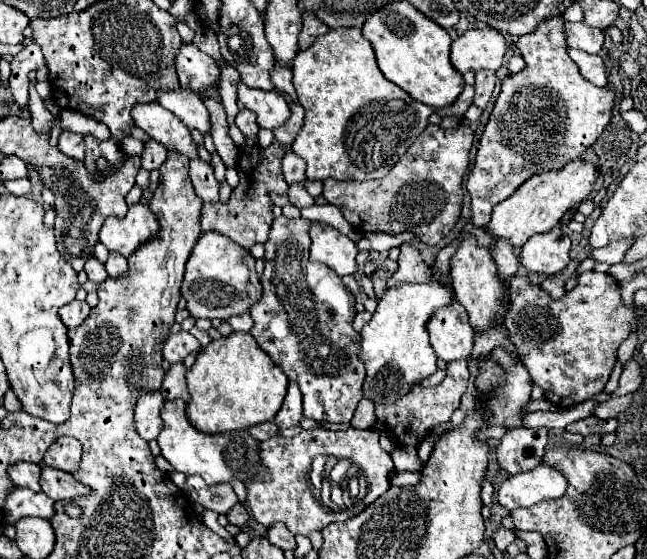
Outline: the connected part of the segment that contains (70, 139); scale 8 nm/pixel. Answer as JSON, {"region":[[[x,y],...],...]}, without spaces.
{"region":[[[61,133],[57,147],[59,147],[61,153],[65,153],[67,157],[71,157],[75,161],[83,161],[85,159],[83,135],[77,135],[77,133]]]}

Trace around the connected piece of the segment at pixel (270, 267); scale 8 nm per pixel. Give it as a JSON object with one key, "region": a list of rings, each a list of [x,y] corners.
{"region":[[[285,215],[273,219],[269,239],[265,243],[265,271],[261,277],[263,295],[257,305],[249,311],[255,325],[251,335],[257,339],[259,347],[271,355],[273,361],[281,365],[289,381],[297,383],[303,393],[303,415],[315,421],[327,423],[347,423],[353,417],[357,403],[363,397],[365,383],[365,363],[359,359],[361,335],[351,327],[355,311],[355,297],[343,285],[341,277],[325,265],[309,261],[309,229],[313,221],[309,219],[287,219]]]}

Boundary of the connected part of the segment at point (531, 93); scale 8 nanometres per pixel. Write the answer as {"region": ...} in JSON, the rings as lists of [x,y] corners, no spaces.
{"region":[[[543,21],[537,27],[537,33],[521,35],[517,41],[521,57],[525,59],[525,69],[521,73],[509,75],[501,83],[501,93],[497,97],[495,109],[489,115],[489,123],[481,135],[475,167],[469,173],[467,189],[471,193],[471,223],[483,227],[489,223],[491,209],[507,199],[515,189],[519,189],[527,179],[543,171],[563,169],[569,161],[583,159],[585,151],[597,141],[607,123],[611,121],[611,109],[615,105],[615,89],[613,85],[597,87],[591,81],[583,79],[575,61],[567,53],[565,37],[563,37],[563,21]]]}

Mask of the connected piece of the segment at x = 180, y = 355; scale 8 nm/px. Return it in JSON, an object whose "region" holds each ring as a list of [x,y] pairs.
{"region":[[[179,331],[175,335],[169,335],[163,345],[163,359],[169,363],[179,363],[191,353],[199,353],[201,343],[187,331]]]}

